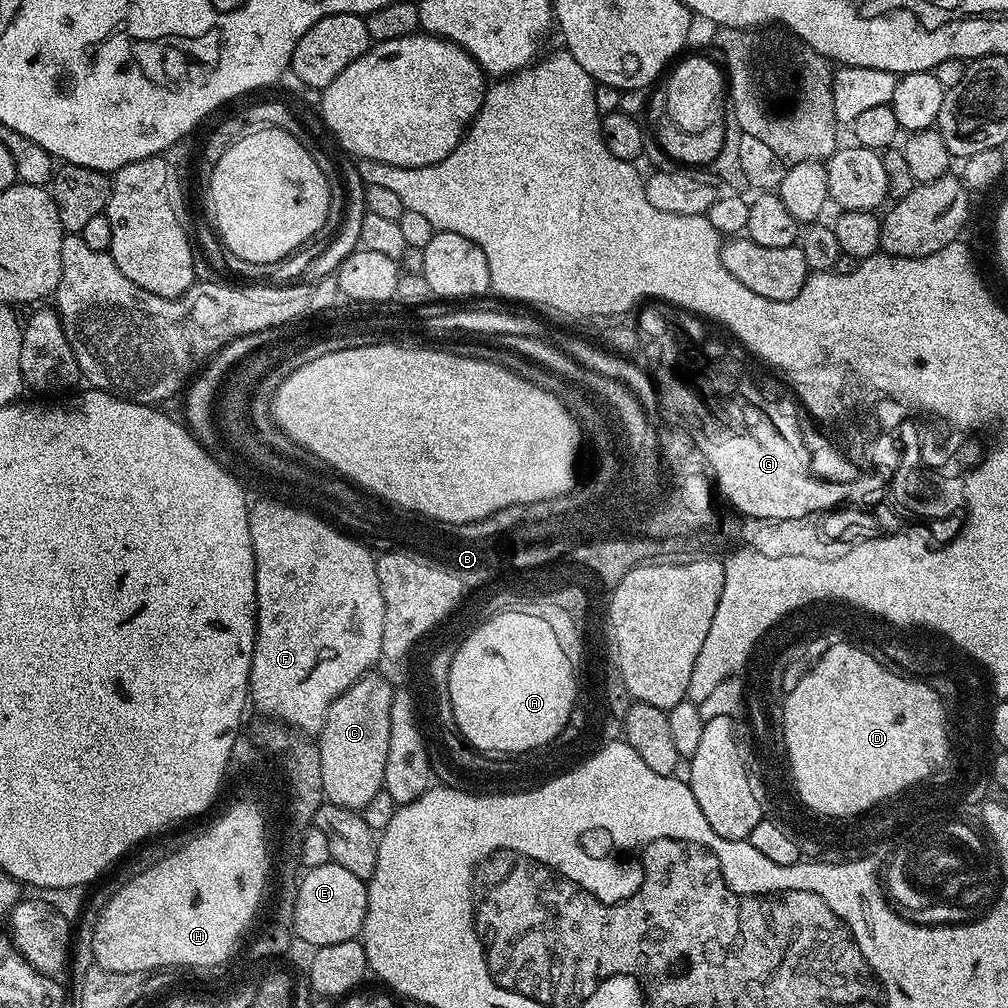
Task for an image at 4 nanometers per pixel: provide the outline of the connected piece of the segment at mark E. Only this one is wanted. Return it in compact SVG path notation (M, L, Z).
M329 862L303 873L294 904L292 930L296 938L312 942L317 948L334 946L334 942L355 940L363 933L367 909L367 883L354 878L350 870Z

